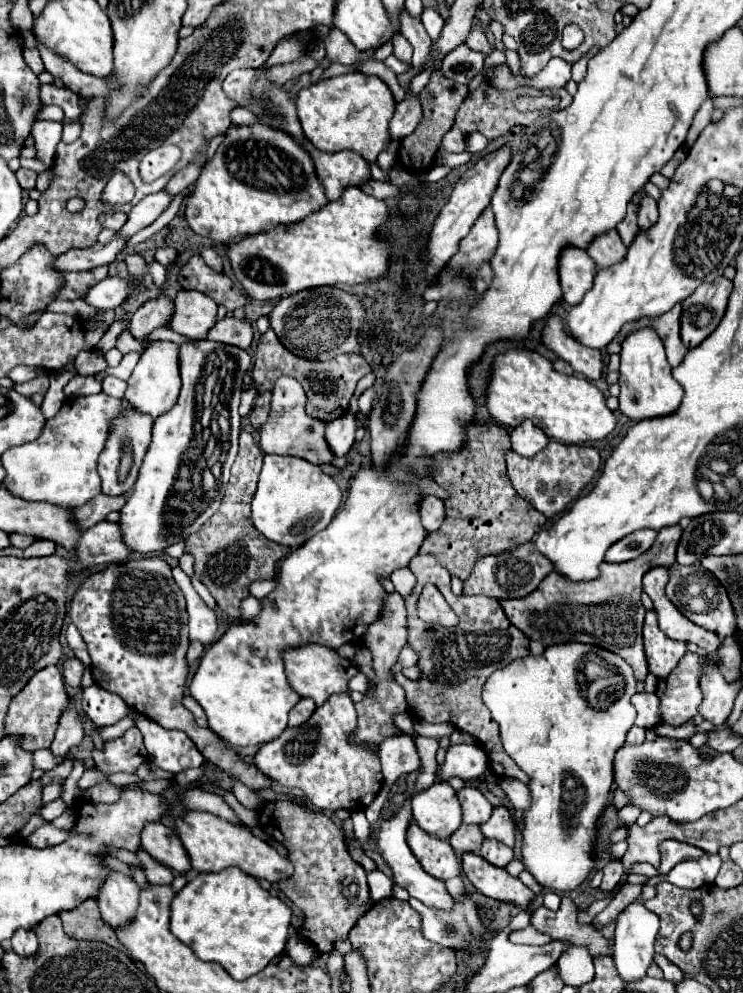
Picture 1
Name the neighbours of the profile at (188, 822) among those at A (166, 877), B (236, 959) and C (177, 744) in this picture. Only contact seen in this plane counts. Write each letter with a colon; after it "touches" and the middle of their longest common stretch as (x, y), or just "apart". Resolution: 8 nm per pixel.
A: apart
B: touches (229, 867)
C: apart

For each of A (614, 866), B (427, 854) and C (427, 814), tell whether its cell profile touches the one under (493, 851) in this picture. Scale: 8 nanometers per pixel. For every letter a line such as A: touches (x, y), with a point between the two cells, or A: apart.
A: apart
B: apart
C: apart

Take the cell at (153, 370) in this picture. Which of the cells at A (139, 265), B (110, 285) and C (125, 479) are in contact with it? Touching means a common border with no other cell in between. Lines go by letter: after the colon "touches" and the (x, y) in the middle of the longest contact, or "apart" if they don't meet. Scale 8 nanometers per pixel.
A: apart
B: apart
C: touches (137, 409)

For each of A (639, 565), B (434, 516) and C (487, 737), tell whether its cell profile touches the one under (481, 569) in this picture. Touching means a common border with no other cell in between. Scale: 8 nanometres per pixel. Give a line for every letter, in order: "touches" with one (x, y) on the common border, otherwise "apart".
A: touches (529, 593)
B: apart
C: touches (482, 595)

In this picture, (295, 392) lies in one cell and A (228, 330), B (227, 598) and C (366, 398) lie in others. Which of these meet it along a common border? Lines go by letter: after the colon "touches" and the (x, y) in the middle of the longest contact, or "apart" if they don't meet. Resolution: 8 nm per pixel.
A: apart
B: touches (259, 446)
C: apart

